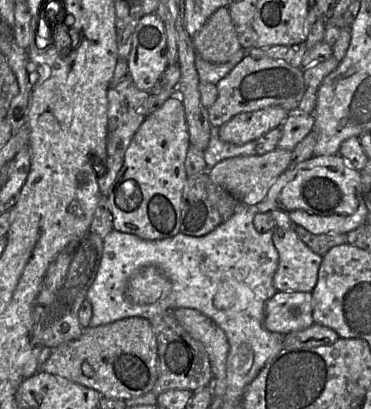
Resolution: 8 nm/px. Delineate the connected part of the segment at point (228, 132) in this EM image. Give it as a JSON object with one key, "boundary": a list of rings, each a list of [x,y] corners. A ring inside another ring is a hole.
{"boundary":[[[279,106],[240,113],[218,127],[218,136],[222,141],[233,145],[256,141],[271,129],[281,127],[289,114]]]}

